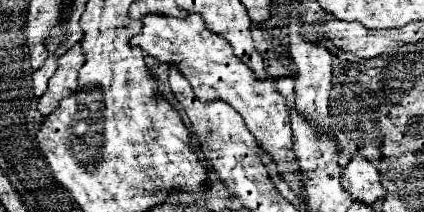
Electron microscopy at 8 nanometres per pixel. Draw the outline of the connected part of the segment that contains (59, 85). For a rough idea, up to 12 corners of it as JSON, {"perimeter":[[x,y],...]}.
{"perimeter":[[81,45],[57,59],[47,93],[39,99],[41,117],[77,91],[85,63]]}

